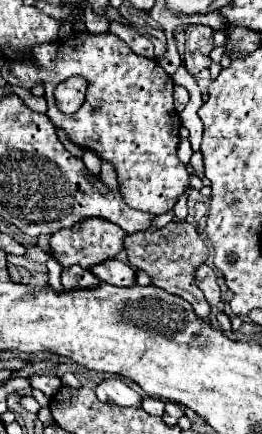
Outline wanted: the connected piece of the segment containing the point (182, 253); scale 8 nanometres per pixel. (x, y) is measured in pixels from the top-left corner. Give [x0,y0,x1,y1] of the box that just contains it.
[125,221,211,323]

